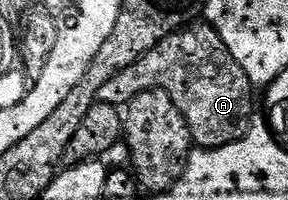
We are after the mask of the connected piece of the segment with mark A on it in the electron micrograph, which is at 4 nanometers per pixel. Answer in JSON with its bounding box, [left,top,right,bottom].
[98,21,252,149]

